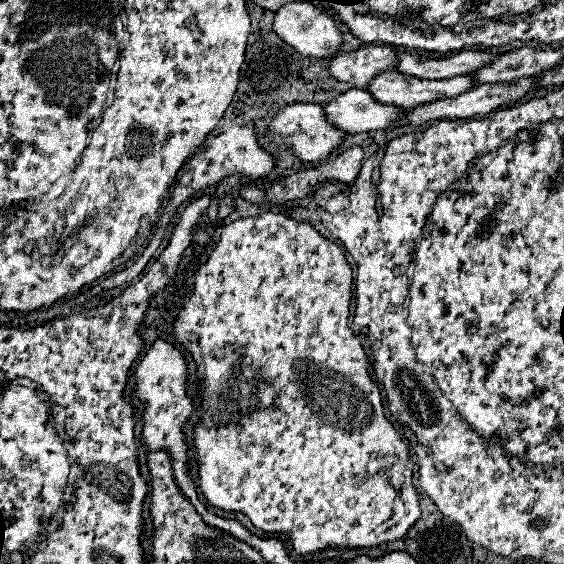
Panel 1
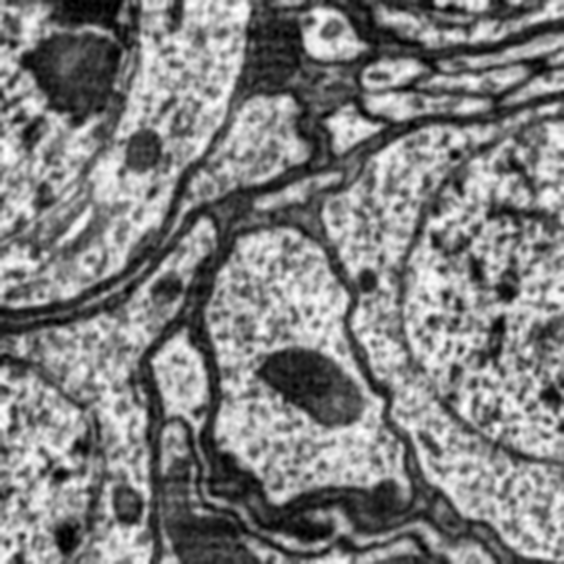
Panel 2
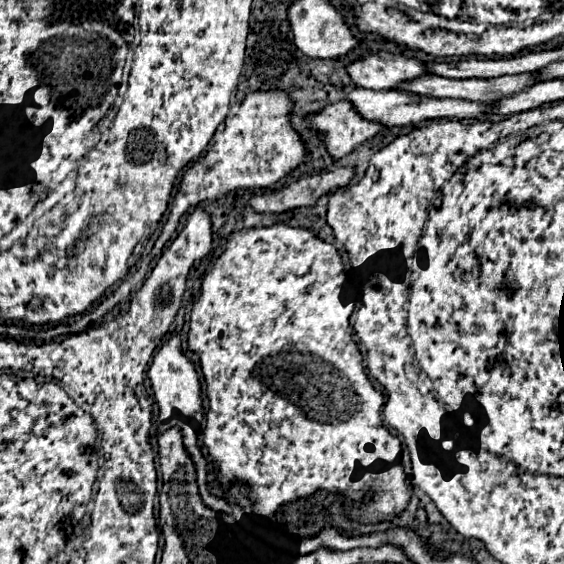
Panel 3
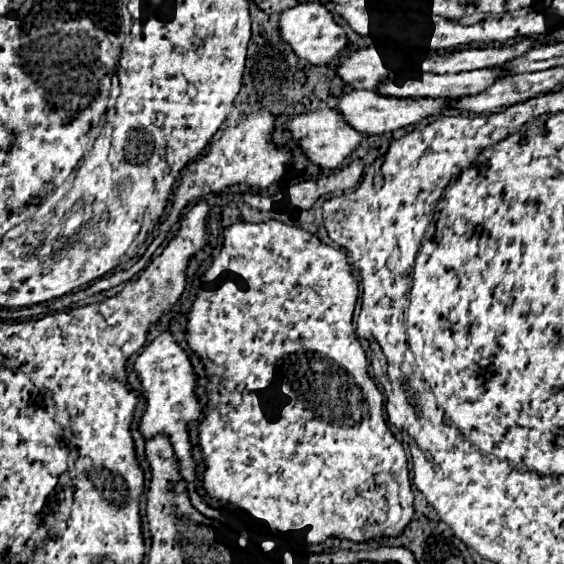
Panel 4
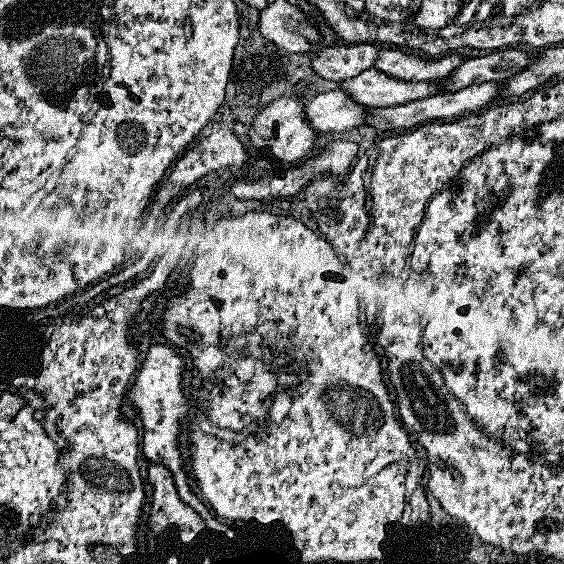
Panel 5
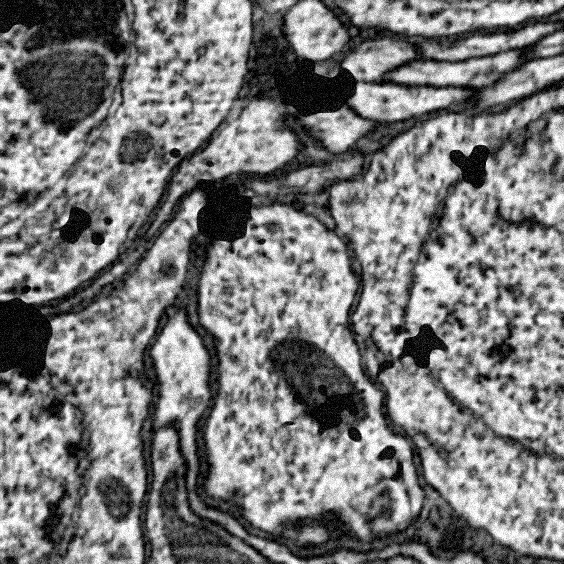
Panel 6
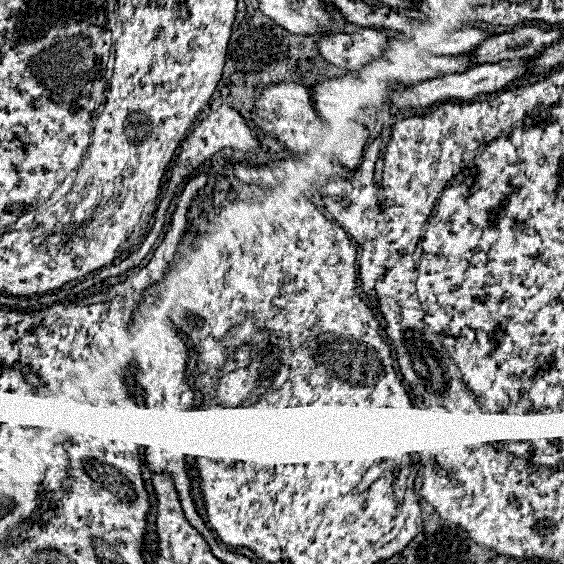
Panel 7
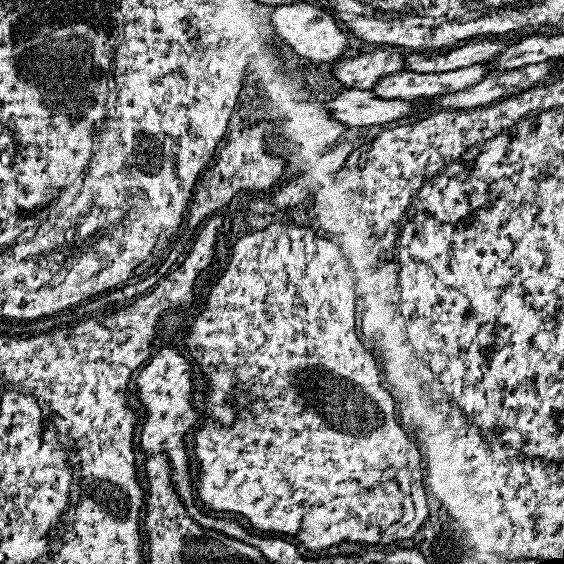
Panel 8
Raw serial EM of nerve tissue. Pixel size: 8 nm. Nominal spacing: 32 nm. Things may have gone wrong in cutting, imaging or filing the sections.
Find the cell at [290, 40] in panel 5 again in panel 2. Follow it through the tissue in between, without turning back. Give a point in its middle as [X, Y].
[329, 36]

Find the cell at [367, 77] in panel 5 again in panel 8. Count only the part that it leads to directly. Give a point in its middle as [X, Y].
[402, 86]

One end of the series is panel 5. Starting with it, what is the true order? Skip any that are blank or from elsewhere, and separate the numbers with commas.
5, 7, 1, 8, 4, 6, 3, 2

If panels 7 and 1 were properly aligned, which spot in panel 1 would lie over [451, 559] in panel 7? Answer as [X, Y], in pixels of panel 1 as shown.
[449, 553]

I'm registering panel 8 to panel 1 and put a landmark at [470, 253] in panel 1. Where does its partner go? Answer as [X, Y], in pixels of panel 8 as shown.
[458, 239]

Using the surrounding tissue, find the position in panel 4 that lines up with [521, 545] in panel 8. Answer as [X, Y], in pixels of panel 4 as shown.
[519, 554]

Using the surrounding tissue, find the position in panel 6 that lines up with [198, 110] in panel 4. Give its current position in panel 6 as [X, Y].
[197, 111]

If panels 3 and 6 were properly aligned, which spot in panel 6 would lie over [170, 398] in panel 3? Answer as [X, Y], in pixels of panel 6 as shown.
[178, 378]

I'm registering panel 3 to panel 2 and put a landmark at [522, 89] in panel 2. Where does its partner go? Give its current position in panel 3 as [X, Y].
[535, 94]

